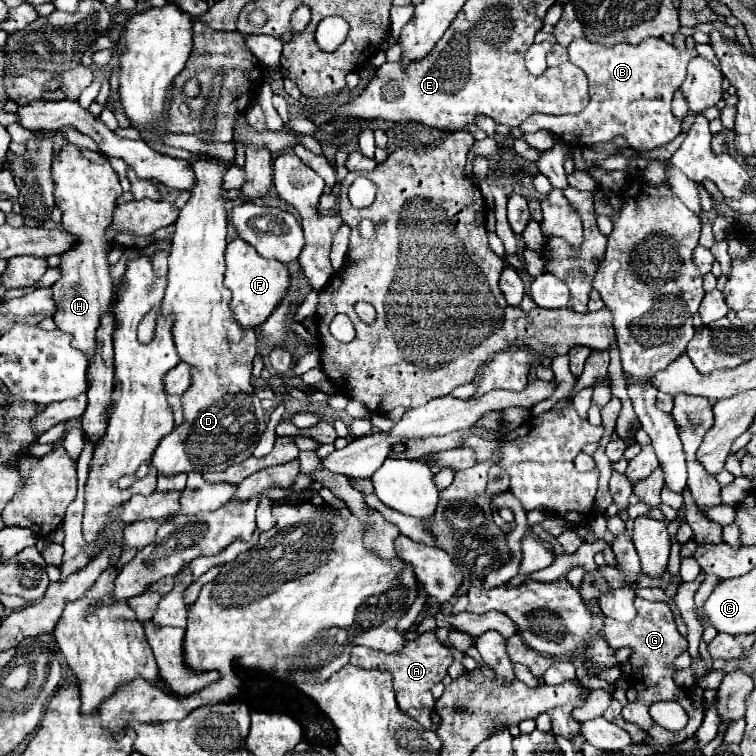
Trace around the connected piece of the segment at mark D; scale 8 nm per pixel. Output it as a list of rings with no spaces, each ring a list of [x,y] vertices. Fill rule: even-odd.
[[[202,155],[200,161],[192,163],[196,173],[196,187],[192,189],[192,199],[182,207],[174,227],[172,249],[168,257],[168,285],[162,299],[160,311],[174,319],[172,337],[176,351],[184,363],[192,369],[192,383],[182,395],[184,423],[174,427],[158,445],[152,465],[160,475],[190,473],[190,471],[224,471],[234,463],[242,463],[256,449],[264,429],[266,417],[260,407],[260,399],[252,393],[252,361],[256,357],[256,333],[238,325],[230,311],[230,293],[224,287],[224,251],[226,251],[226,211],[222,199],[222,177],[226,173],[224,163],[218,163],[212,157]]]

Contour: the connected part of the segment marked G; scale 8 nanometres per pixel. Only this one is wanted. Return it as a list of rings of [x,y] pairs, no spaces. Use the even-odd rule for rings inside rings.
[[[638,597],[636,609],[638,609],[638,615],[628,623],[604,619],[604,637],[606,637],[608,645],[612,645],[614,649],[620,649],[620,647],[632,647],[634,649],[634,655],[630,657],[630,661],[634,665],[634,687],[638,691],[638,699],[634,703],[628,703],[622,709],[622,717],[624,717],[624,721],[638,725],[646,733],[646,739],[644,739],[646,745],[652,745],[652,747],[678,745],[678,743],[690,739],[698,731],[698,727],[702,725],[702,719],[704,719],[704,707],[692,705],[688,691],[676,687],[676,683],[672,679],[674,669],[668,667],[668,663],[672,663],[682,651],[688,649],[688,641],[678,633],[676,623],[674,623],[674,615],[672,615],[672,611],[666,603],[646,601],[646,599]],[[656,701],[678,701],[690,717],[688,725],[680,731],[668,731],[668,729],[660,727],[648,713],[648,707]]]

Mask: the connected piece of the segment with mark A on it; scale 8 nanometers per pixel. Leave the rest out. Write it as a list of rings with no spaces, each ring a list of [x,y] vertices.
[[[434,631],[422,633],[414,641],[406,641],[402,651],[398,651],[398,653],[380,653],[380,651],[372,651],[368,647],[356,647],[350,653],[350,663],[358,665],[358,667],[380,669],[380,671],[390,671],[392,673],[396,701],[400,701],[402,711],[406,715],[414,717],[424,729],[432,729],[430,713],[432,713],[432,707],[434,707],[434,699],[432,699],[430,689],[448,675],[448,667],[452,665],[452,659],[454,659],[452,653],[436,639]]]

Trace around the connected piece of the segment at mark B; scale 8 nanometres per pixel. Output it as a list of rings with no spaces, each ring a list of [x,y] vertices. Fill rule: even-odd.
[[[582,37],[568,45],[568,57],[570,63],[578,65],[590,81],[590,105],[578,115],[534,113],[520,125],[524,133],[548,129],[566,145],[594,145],[622,135],[634,149],[654,149],[658,145],[666,145],[680,133],[680,121],[672,115],[670,103],[686,77],[688,61],[698,57],[696,49],[678,51],[664,39],[654,37],[636,47],[628,43],[604,47]]]

